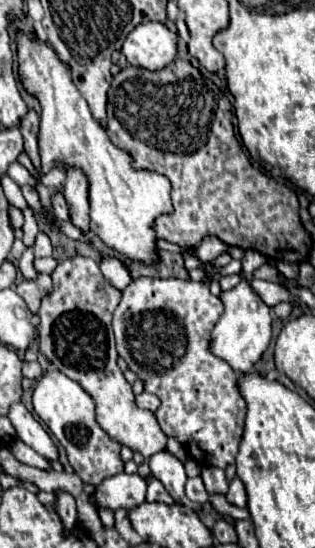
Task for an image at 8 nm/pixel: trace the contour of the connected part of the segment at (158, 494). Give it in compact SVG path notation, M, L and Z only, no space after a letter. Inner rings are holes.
M151 478L149 484L147 484L147 502L165 502L165 504L173 504L175 500L167 494L165 486L163 486L159 480Z

